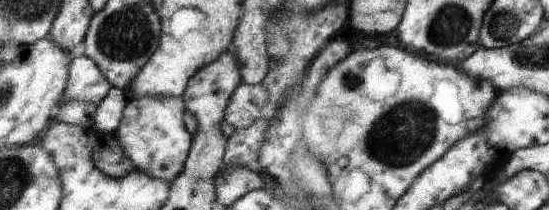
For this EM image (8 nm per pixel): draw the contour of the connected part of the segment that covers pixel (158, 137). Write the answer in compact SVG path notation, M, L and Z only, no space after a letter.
M185 96L130 98L124 111L119 136L128 156L132 157L139 171L168 182L174 182L185 173L194 143L194 137L186 122L187 117L188 103Z

